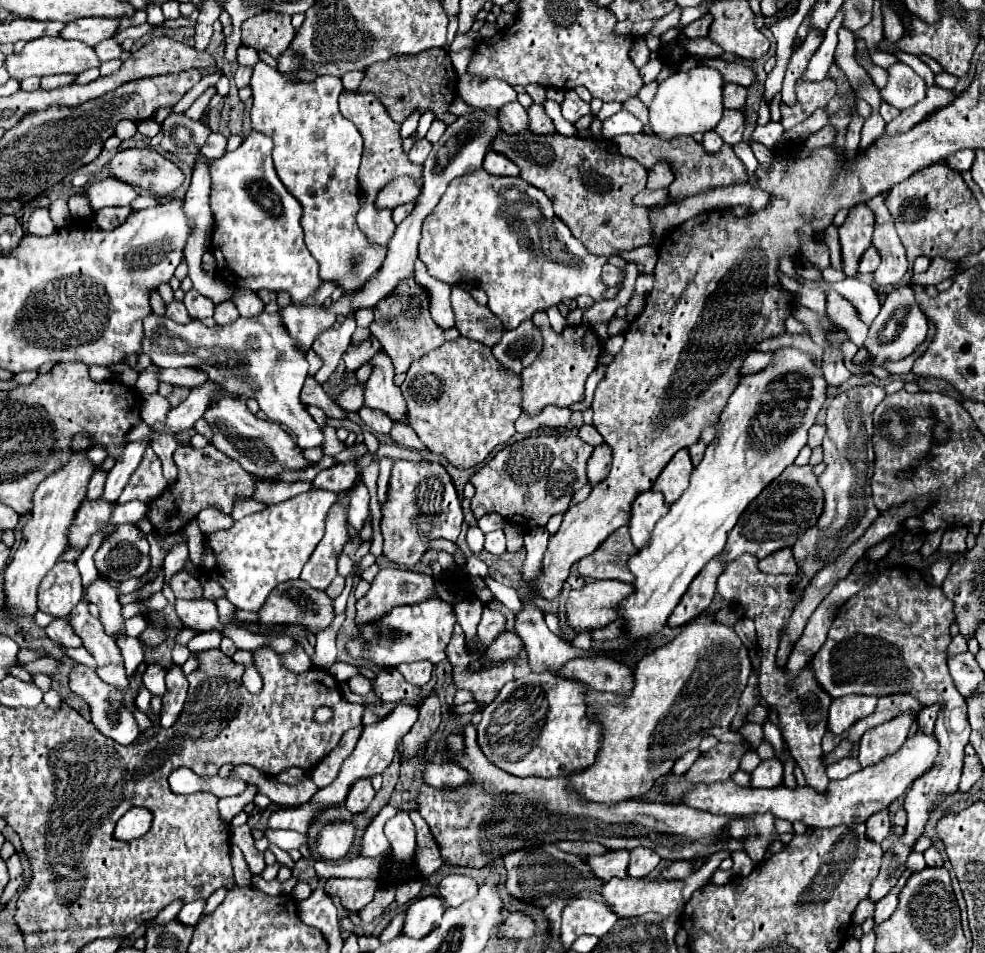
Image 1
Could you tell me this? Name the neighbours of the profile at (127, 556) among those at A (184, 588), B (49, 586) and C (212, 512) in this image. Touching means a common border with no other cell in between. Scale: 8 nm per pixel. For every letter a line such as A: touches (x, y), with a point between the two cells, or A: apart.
A: apart
B: apart
C: apart

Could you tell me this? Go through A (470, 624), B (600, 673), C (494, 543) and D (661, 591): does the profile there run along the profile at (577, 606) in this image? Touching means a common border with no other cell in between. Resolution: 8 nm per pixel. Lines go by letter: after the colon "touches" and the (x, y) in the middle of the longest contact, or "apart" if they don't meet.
A: apart
B: apart
C: apart
D: touches (623, 600)

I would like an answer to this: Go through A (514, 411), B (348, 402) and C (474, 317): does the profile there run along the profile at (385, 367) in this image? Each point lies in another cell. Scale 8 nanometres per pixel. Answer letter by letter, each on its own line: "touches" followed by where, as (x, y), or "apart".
A: touches (404, 402)
B: touches (363, 395)
C: apart

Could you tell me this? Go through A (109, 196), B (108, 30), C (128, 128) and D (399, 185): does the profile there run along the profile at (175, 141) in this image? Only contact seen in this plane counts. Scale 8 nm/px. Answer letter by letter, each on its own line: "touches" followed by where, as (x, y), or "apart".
A: apart
B: apart
C: apart
D: apart

